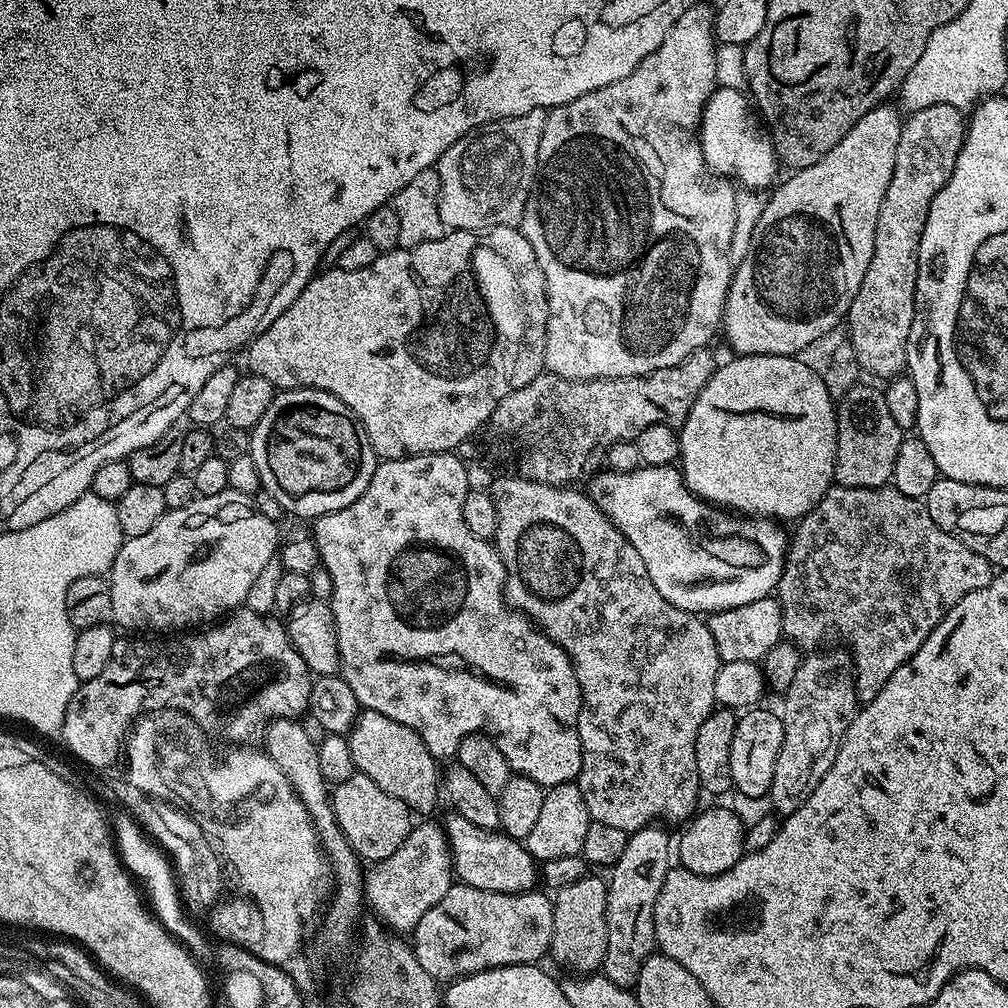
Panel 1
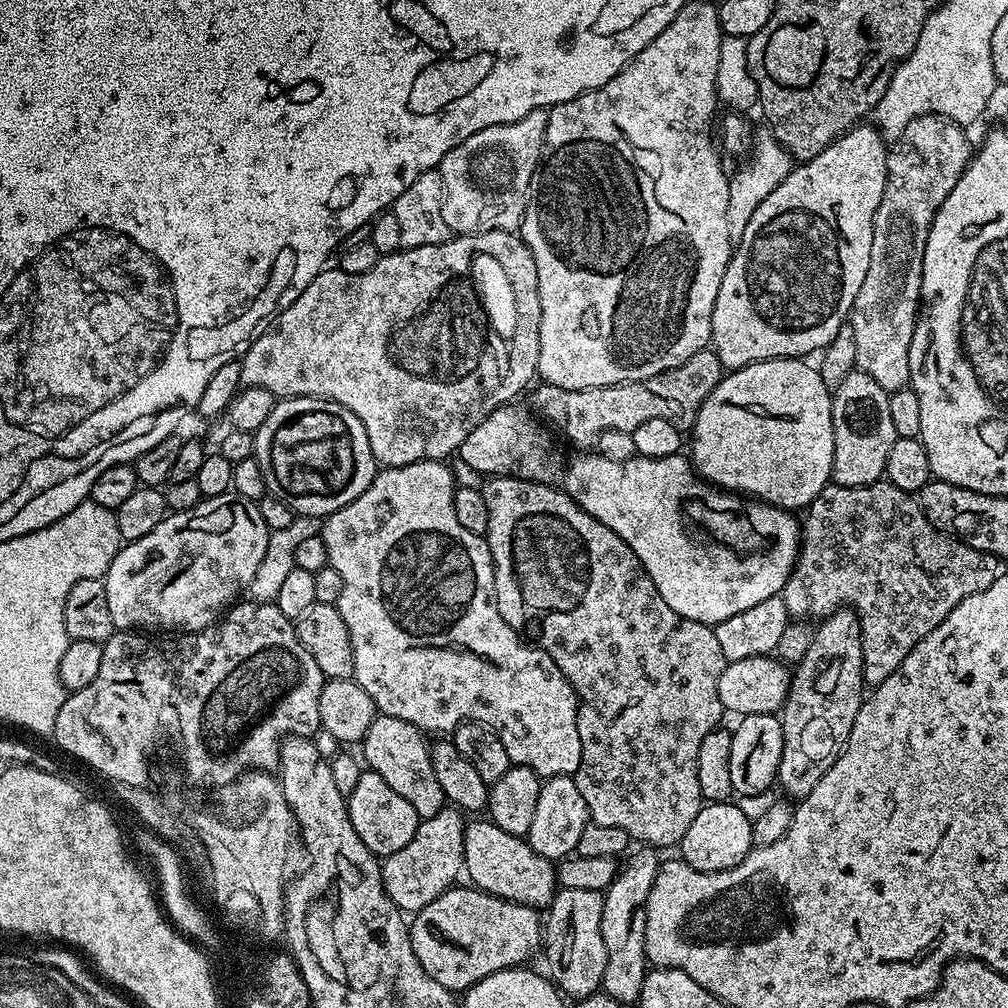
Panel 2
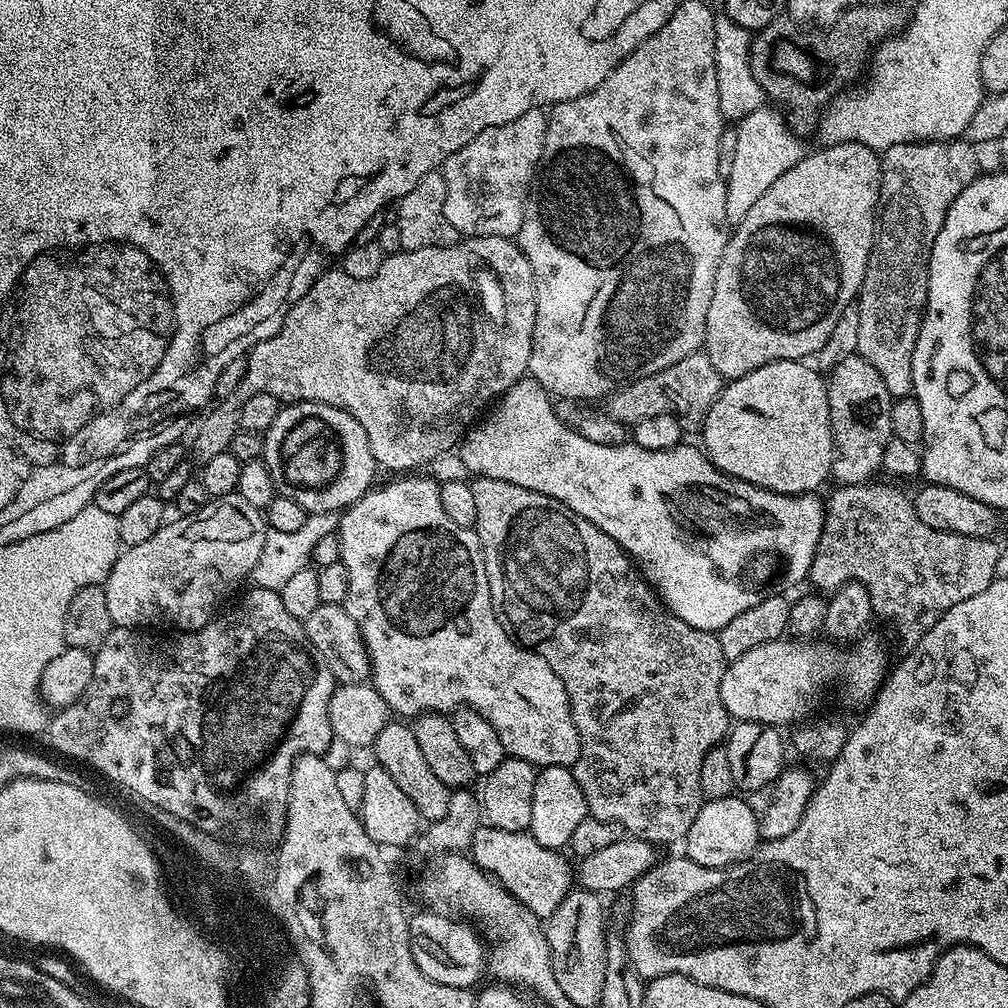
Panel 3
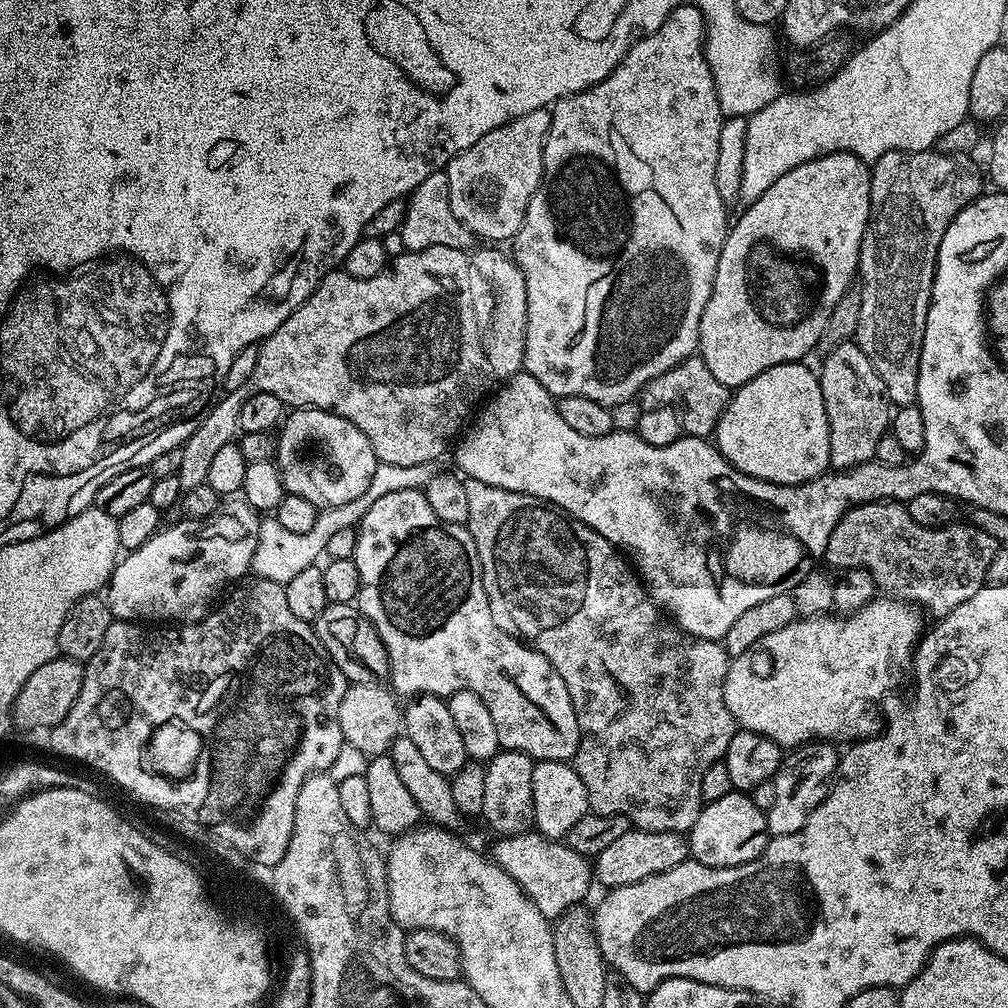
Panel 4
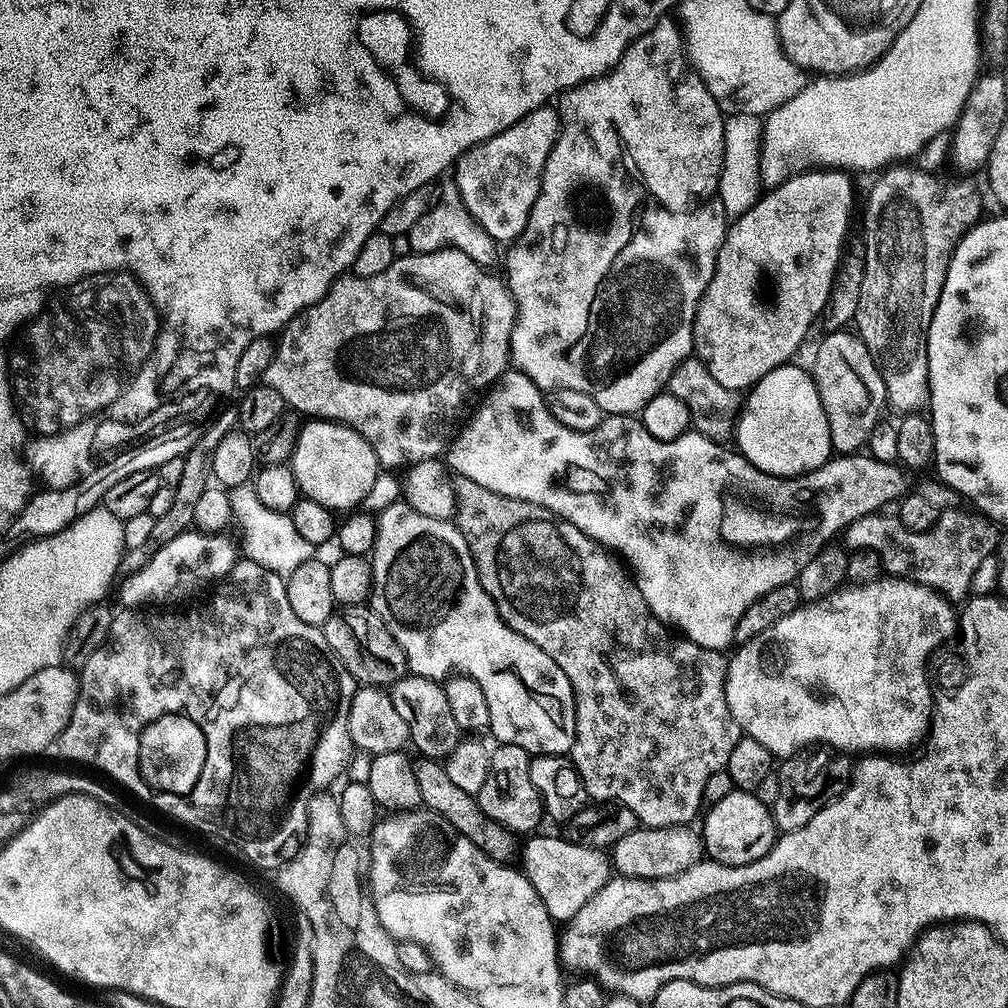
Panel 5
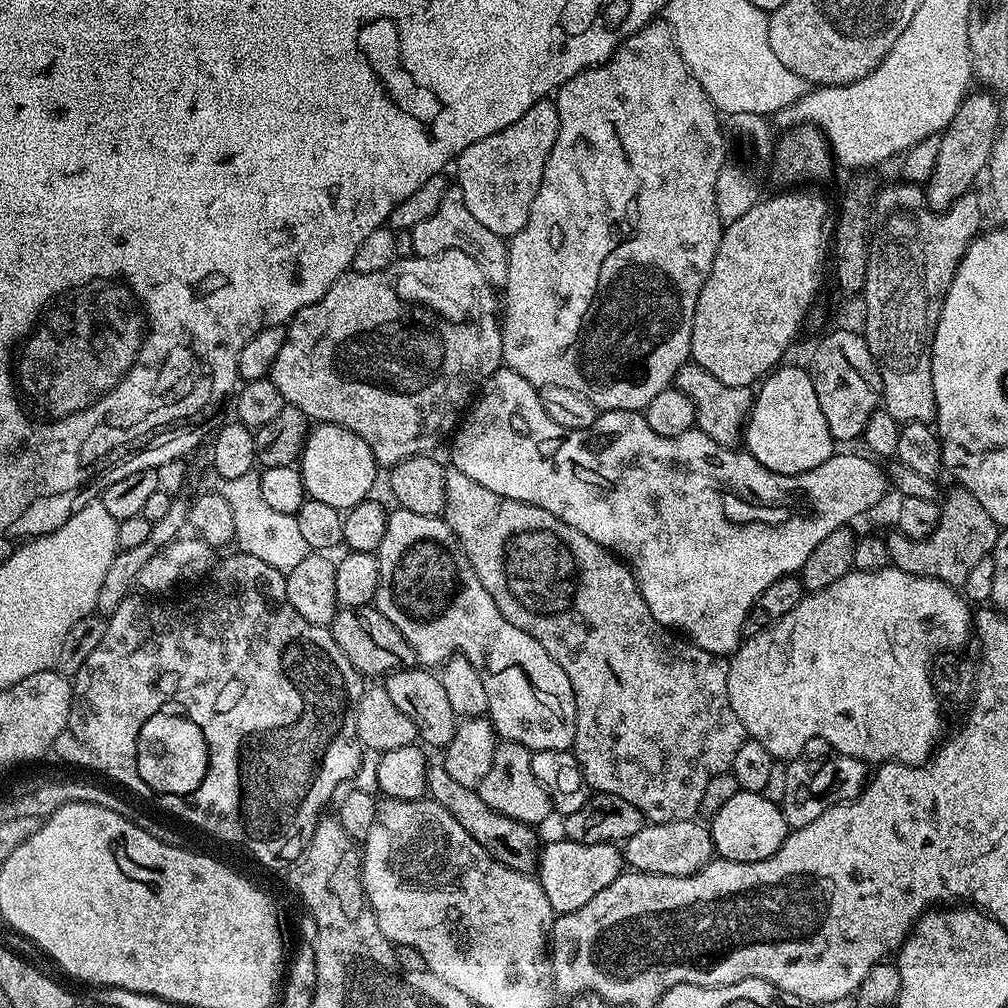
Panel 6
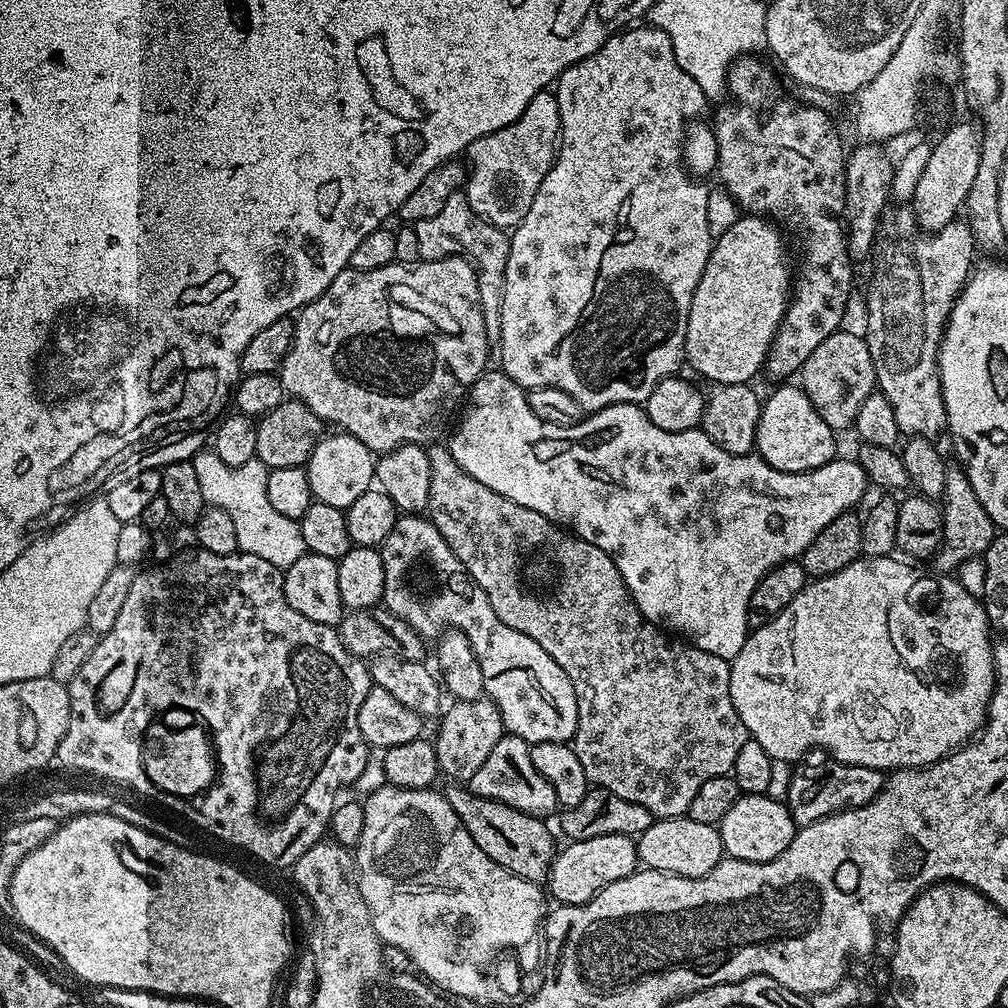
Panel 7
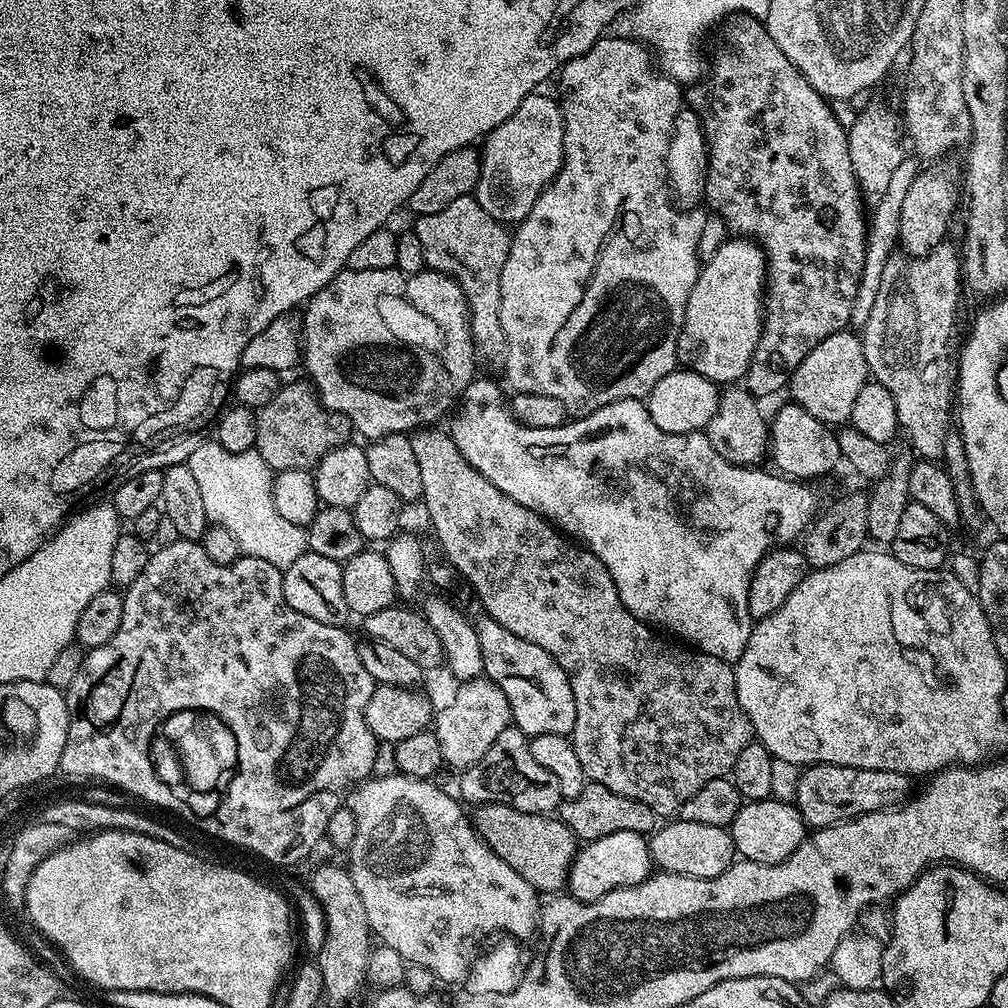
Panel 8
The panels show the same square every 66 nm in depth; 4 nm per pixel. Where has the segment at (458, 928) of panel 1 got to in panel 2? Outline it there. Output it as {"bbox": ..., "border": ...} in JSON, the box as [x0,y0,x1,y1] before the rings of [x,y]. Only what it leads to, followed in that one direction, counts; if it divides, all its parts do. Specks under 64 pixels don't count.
{"bbox":[409,886,544,994],"border":[[[453,886],[415,913],[409,923],[411,946],[426,974],[440,986],[460,994],[484,977],[517,967],[541,947],[544,926],[539,911],[498,899],[472,886]]]}

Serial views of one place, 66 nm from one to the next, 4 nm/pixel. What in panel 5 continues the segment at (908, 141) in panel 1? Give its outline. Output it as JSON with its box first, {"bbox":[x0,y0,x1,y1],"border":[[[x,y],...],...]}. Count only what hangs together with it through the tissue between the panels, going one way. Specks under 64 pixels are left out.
{"bbox":[854,162,982,414],"border":[[[896,162],[891,166],[885,167],[883,171],[875,177],[876,181],[872,184],[872,189],[868,192],[868,205],[864,208],[864,249],[862,249],[862,255],[864,257],[864,273],[862,274],[862,298],[858,298],[858,314],[854,321],[855,331],[858,333],[861,342],[866,346],[866,350],[870,350],[870,354],[874,358],[874,362],[878,366],[878,374],[882,374],[882,382],[886,382],[886,394],[888,395],[887,407],[896,411],[896,414],[907,414],[909,412],[920,412],[928,403],[928,331],[930,330],[930,322],[934,318],[934,310],[938,306],[938,298],[942,294],[942,286],[944,285],[944,279],[946,278],[946,270],[948,269],[948,260],[952,256],[952,250],[956,246],[957,240],[981,219],[982,212],[980,212],[980,192],[976,189],[976,184],[972,180],[963,180],[960,176],[940,176],[944,174],[937,174],[935,171],[928,171],[925,168],[919,166],[913,166],[908,162]]]}

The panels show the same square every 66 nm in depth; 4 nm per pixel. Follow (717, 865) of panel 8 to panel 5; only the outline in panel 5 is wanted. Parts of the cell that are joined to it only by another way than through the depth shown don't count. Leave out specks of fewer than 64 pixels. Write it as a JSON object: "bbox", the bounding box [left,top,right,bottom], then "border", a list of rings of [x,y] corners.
{"bbox":[610,825,703,880],"border":[[[689,825],[656,828],[638,826],[620,838],[610,850],[610,863],[619,876],[656,880],[658,877],[677,876],[690,865],[699,863],[703,856],[703,837]]]}

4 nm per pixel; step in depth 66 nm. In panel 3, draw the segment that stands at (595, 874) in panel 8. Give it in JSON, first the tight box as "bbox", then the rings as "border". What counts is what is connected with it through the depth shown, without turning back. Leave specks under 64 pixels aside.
{"bbox":[470,826,574,918],"border":[[[491,826],[477,828],[470,845],[470,858],[481,870],[501,884],[526,910],[547,918],[554,914],[568,892],[574,888],[574,868],[563,851],[534,842],[528,832],[498,830]]]}

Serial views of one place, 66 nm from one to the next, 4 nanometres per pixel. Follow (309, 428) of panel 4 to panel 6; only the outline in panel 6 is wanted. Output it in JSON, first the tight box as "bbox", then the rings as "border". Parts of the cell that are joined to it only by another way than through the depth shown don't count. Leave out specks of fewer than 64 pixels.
{"bbox":[298,423,378,510],"border":[[[317,423],[304,440],[298,461],[304,491],[311,499],[341,510],[353,508],[373,495],[378,465],[370,446],[358,434],[337,424]]]}

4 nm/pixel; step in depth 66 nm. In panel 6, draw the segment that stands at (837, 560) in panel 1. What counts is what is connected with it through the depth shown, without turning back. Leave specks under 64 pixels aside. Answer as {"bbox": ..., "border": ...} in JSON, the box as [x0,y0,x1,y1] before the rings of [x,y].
{"bbox":[886,486,1001,586],"border":[[[959,486],[953,487],[953,492],[943,497],[942,503],[940,504],[940,521],[938,526],[930,533],[930,535],[925,540],[912,540],[908,536],[903,536],[899,530],[893,531],[892,537],[887,537],[886,545],[888,548],[888,554],[891,563],[897,568],[901,568],[903,572],[909,572],[911,576],[929,576],[931,580],[941,580],[944,584],[951,584],[953,586],[962,586],[967,580],[967,575],[970,574],[970,570],[974,569],[974,566],[982,562],[982,558],[991,556],[992,548],[995,545],[995,540],[998,539],[1001,532],[1001,525],[994,522],[994,518],[990,518],[990,514],[986,514],[986,510],[982,510],[982,502],[978,502],[978,498],[974,498],[974,494],[970,494],[965,488]]]}

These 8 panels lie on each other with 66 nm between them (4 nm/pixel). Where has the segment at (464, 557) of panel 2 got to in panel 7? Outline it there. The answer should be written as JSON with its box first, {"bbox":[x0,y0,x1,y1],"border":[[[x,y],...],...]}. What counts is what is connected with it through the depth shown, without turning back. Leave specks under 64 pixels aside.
{"bbox":[380,514,578,746],"border":[[[420,514],[401,515],[380,548],[380,557],[384,559],[386,566],[383,607],[402,618],[421,638],[438,638],[450,628],[466,634],[482,670],[484,696],[498,706],[507,735],[522,738],[530,746],[538,742],[562,744],[575,737],[578,702],[574,686],[570,686],[570,678],[566,678],[566,670],[562,670],[562,666],[558,666],[558,662],[554,662],[554,658],[550,658],[550,654],[546,654],[546,650],[542,650],[542,646],[538,646],[534,638],[522,634],[522,630],[506,626],[506,622],[502,622],[502,618],[494,614],[494,606],[490,606],[486,590],[482,590],[482,586],[478,586],[466,571],[464,564],[458,562],[454,550],[450,550],[446,538],[438,534],[431,519]]]}

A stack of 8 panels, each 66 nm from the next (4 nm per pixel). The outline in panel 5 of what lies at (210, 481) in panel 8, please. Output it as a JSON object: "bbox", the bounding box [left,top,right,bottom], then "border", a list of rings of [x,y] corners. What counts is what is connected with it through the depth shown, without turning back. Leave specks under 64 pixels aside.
{"bbox":[228,483,314,578],"border":[[[251,483],[231,489],[228,497],[235,523],[237,525],[240,523],[240,528],[244,531],[242,552],[247,559],[258,562],[258,566],[266,566],[266,570],[274,570],[285,578],[294,570],[298,570],[302,562],[313,559],[314,546],[306,542],[306,538],[302,538],[298,530],[294,530],[291,515],[262,506]]]}

